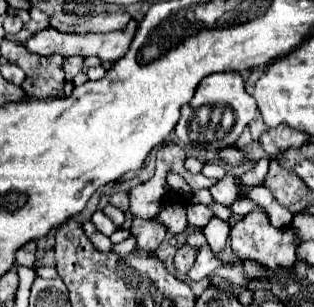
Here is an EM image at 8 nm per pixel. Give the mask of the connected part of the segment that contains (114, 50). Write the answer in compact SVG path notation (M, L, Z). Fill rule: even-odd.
M131 20L123 30L113 30L113 32L105 32L105 34L93 34L93 32L87 32L87 34L69 34L69 32L61 32L53 26L45 26L43 30L39 30L37 34L33 34L31 38L27 38L23 42L23 46L27 46L31 52L39 54L39 56L51 56L51 54L61 54L63 58L67 56L97 56L101 58L103 62L115 62L119 58L123 58L129 50L129 44L135 36L135 30L137 30L137 22Z

